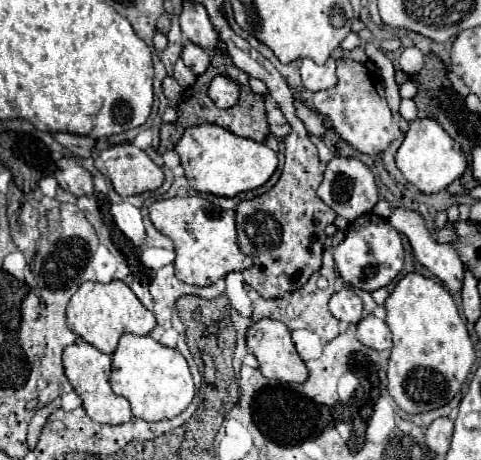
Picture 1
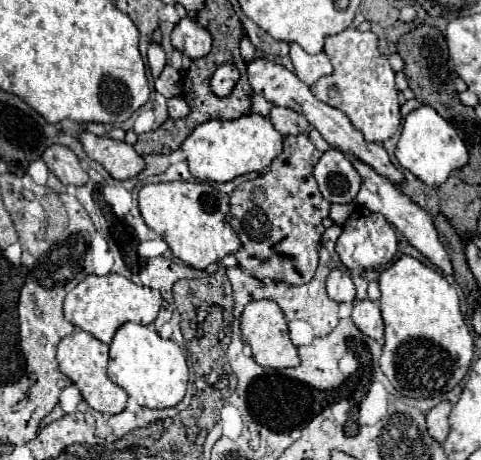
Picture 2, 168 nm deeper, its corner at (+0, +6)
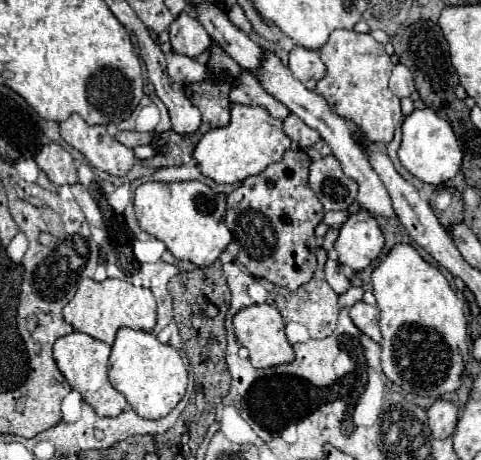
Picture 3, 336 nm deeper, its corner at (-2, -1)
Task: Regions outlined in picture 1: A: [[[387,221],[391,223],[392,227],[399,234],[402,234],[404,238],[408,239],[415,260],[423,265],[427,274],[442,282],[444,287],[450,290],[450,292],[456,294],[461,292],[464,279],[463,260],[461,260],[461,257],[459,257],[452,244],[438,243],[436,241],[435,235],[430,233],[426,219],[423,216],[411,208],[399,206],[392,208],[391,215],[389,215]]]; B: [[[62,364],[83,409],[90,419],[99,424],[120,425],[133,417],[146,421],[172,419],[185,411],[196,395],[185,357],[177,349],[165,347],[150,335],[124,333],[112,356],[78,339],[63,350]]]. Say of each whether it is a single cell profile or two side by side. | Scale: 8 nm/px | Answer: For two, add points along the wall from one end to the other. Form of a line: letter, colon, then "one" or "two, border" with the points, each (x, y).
A: one
B: two, border (112, 356), (108, 377), (110, 388), (116, 394), (126, 398), (130, 411), (134, 416)

